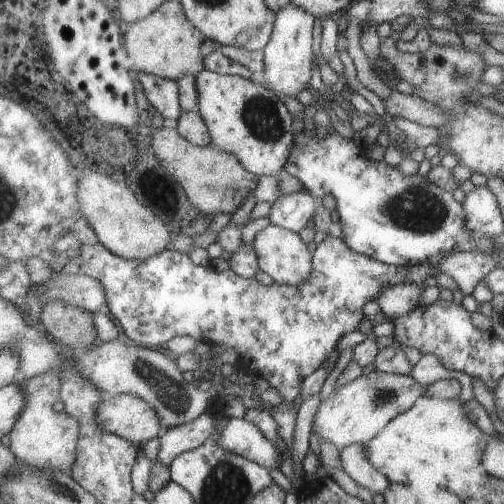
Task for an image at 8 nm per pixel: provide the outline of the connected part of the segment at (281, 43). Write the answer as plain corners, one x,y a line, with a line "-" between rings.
289,2
285,8
277,12
273,36
265,51
265,76
268,85
279,95
289,98
299,98
303,90
310,87
313,78
313,24
315,16
309,14
305,8

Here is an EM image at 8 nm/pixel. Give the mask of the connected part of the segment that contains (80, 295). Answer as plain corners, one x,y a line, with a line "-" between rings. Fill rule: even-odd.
55,273
49,280
31,286
27,294
27,304
31,310
29,316
27,312
23,312
23,308
17,306
17,310
27,322
40,322
43,304
51,300
62,300
75,307
95,312
103,304
107,305
107,294
105,294
103,284
89,275

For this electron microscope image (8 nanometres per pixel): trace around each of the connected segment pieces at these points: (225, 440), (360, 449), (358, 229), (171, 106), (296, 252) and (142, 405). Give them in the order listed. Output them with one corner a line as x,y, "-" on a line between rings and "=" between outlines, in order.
243,418
232,419
215,442
225,450
271,470
279,466
279,450
275,448
275,443
267,440
253,422
=
351,444
340,451
341,468
359,486
367,488
371,493
385,494
389,490
390,480
367,458
365,444
=
301,131
300,134
295,136
295,144
293,144
291,156
289,156
289,160
287,160
284,170
285,172
299,178
299,180
303,182
303,186
305,186
305,191
312,194
314,197
321,198
322,196
329,194
335,199
342,227
341,236
347,243
347,246
349,246
351,250
355,250
357,254
364,254
365,256
369,256
369,258
395,266
410,266
410,264
419,264
419,262
423,262
425,258
431,258
431,256
435,256
435,254
439,254
439,252
453,252
453,250
457,250
457,253
465,251
485,252
485,254
491,254
491,256
503,254
503,248
501,248
501,246
499,246
493,238
489,238
489,236
481,236
479,240
475,240
475,238
473,238
473,234
475,234
475,232
471,232
471,230
467,228
465,208
463,208
463,204
461,204
461,202
457,202
457,200
453,198
453,194
451,194
451,192
447,192
447,190
439,188
437,184
433,184
432,181
427,180
427,175
420,176
417,173
415,176
405,176
405,174
399,170
398,166
393,167
391,165
387,165
384,160
375,161
371,158
367,158
367,150
363,148
363,146
359,146
353,138
344,138
337,132
332,132
331,134
318,138
316,134
309,136
306,132
=
140,71
138,79
147,98
149,98
149,102
163,114
169,123
178,122
179,116
183,114
184,110
181,106
177,81
=
270,223
259,231
253,241
253,246
259,257
259,264
263,271
270,274
279,284
287,286
301,286
313,274
313,254
307,243
296,233
=
133,394
112,396
107,398
97,410
97,422
105,432
117,434
125,440
144,445
148,440
161,436
161,418
147,400

